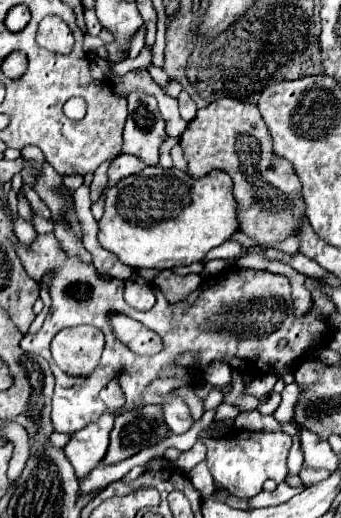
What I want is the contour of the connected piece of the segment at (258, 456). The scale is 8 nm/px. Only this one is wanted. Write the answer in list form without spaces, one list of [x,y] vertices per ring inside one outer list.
[[[236,430],[224,436],[206,436],[200,434],[206,444],[206,466],[222,488],[226,488],[230,494],[250,498],[262,492],[262,484],[272,478],[274,482],[282,482],[288,476],[286,456],[292,446],[292,438],[284,432],[248,432],[248,430]]]

